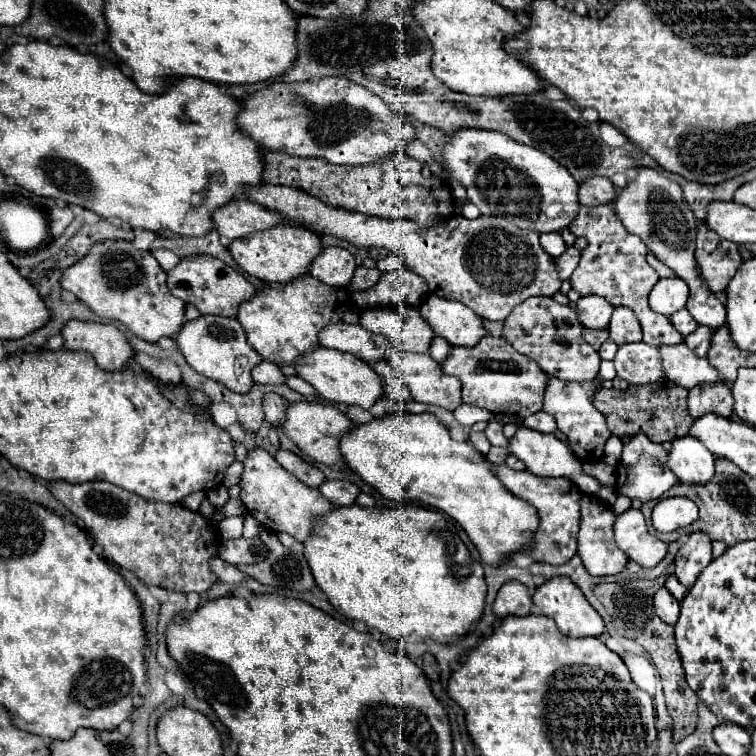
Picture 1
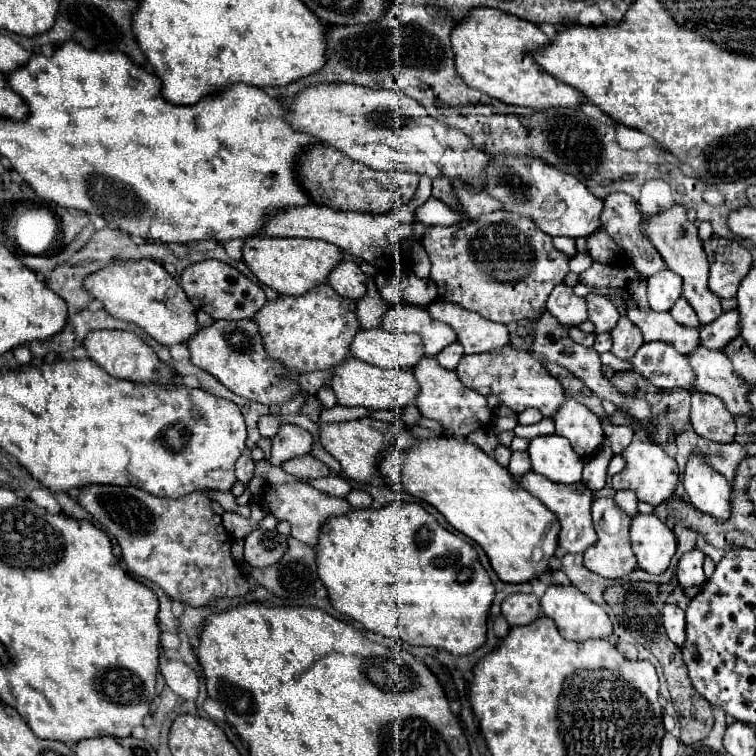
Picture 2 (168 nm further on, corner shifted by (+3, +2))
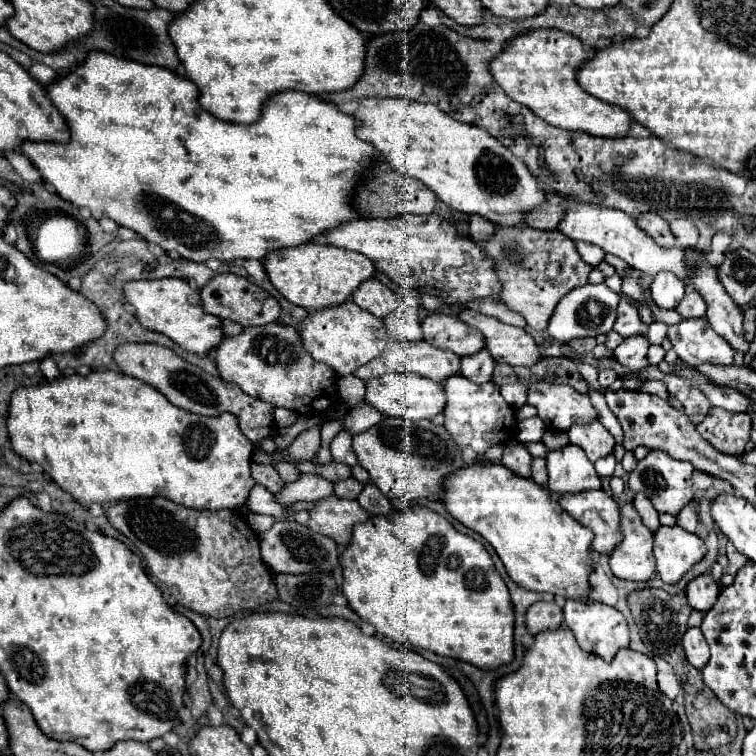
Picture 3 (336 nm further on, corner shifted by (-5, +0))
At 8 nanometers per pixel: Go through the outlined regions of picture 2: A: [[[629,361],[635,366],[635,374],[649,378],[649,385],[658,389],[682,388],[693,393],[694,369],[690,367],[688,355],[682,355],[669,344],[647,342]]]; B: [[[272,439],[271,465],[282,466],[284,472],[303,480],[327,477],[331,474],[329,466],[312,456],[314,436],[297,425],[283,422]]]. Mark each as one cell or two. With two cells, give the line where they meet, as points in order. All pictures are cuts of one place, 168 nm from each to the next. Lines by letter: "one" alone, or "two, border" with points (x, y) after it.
A: one
B: two, border (311, 455), (294, 456), (281, 465)

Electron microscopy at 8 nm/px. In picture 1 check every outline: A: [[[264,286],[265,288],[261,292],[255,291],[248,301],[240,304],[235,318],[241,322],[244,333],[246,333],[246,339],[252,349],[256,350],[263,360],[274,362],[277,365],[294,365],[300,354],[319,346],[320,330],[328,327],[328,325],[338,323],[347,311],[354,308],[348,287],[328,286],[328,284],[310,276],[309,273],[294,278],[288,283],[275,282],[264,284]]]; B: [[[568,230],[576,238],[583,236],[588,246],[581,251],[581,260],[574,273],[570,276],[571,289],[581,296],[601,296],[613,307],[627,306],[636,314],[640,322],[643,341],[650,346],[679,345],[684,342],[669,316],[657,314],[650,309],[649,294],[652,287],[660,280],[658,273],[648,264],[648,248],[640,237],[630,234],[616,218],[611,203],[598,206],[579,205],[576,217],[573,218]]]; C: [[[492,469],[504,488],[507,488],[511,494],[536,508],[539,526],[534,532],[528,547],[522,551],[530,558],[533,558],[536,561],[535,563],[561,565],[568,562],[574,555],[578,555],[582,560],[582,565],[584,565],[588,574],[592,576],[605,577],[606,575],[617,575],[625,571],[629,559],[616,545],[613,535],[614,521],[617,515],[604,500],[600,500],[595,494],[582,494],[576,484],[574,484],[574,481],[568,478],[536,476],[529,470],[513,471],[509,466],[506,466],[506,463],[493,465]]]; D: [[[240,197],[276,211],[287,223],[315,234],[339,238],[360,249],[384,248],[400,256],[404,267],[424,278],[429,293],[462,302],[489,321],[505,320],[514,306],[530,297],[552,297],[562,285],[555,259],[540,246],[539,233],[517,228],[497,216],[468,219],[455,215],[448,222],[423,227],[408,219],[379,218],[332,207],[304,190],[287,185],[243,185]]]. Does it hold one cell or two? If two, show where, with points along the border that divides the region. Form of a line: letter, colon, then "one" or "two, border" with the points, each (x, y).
A: one
B: one
C: two, border (582, 494), (579, 498), (580, 517), (576, 535), (577, 554)
D: one

